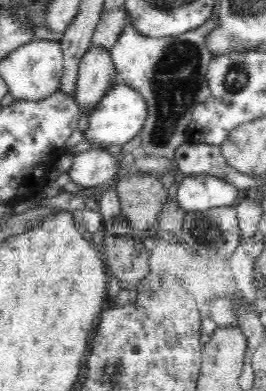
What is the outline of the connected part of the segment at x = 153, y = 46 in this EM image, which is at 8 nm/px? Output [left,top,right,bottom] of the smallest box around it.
[110,22,213,157]

